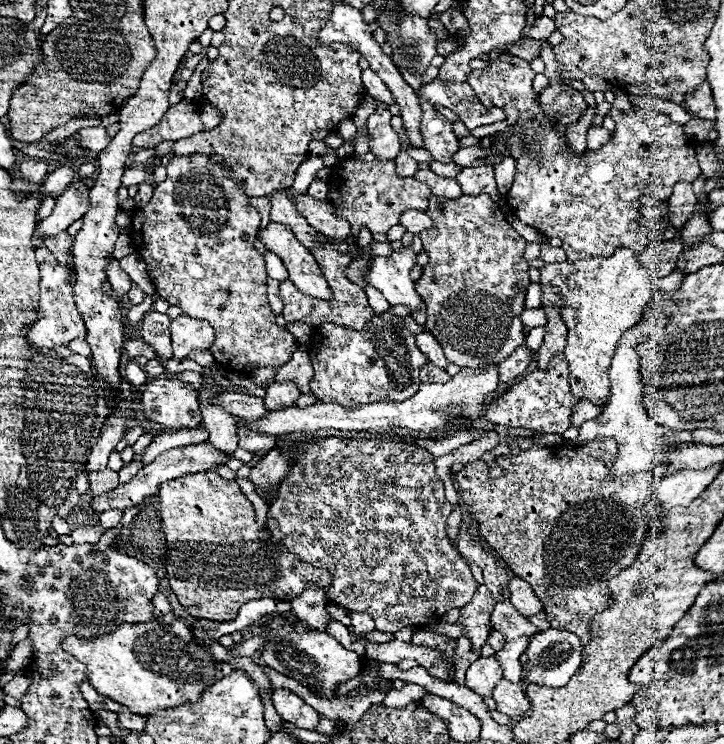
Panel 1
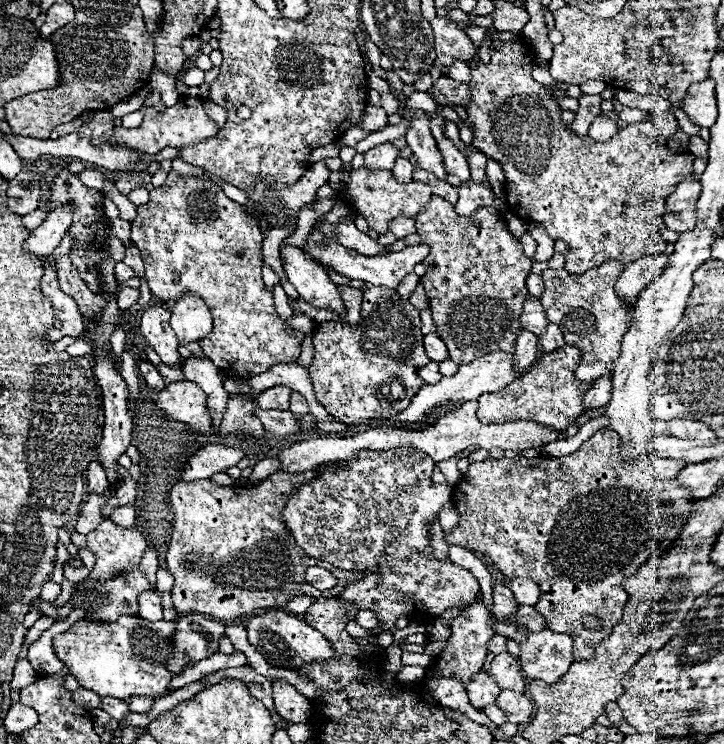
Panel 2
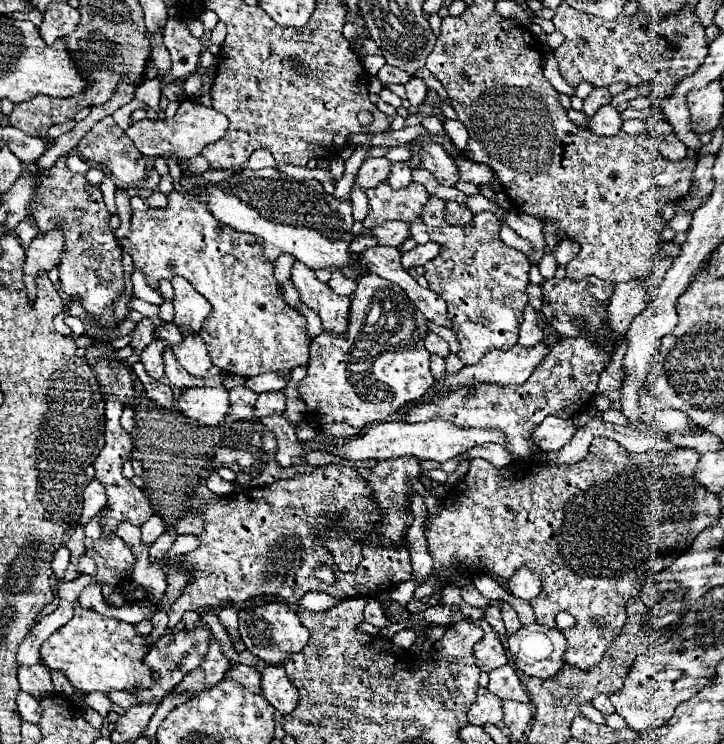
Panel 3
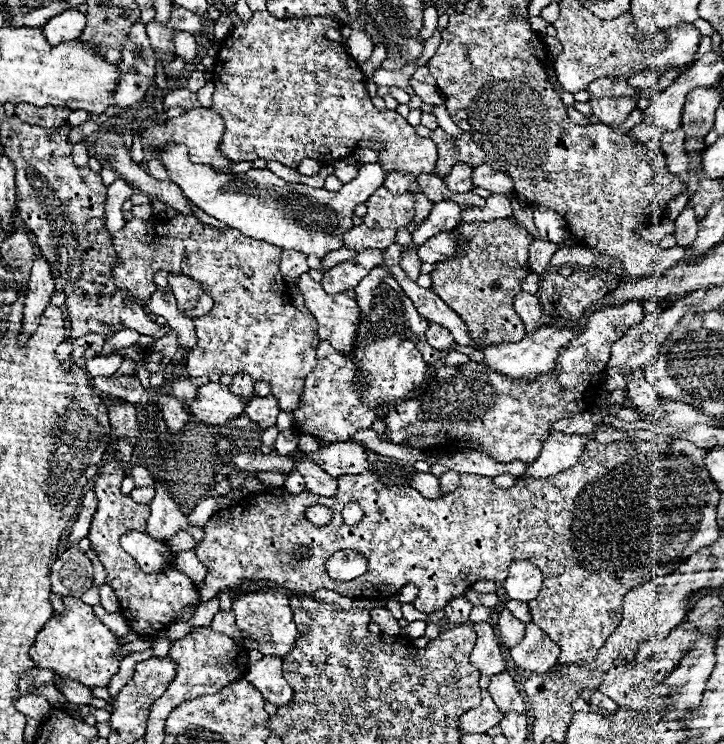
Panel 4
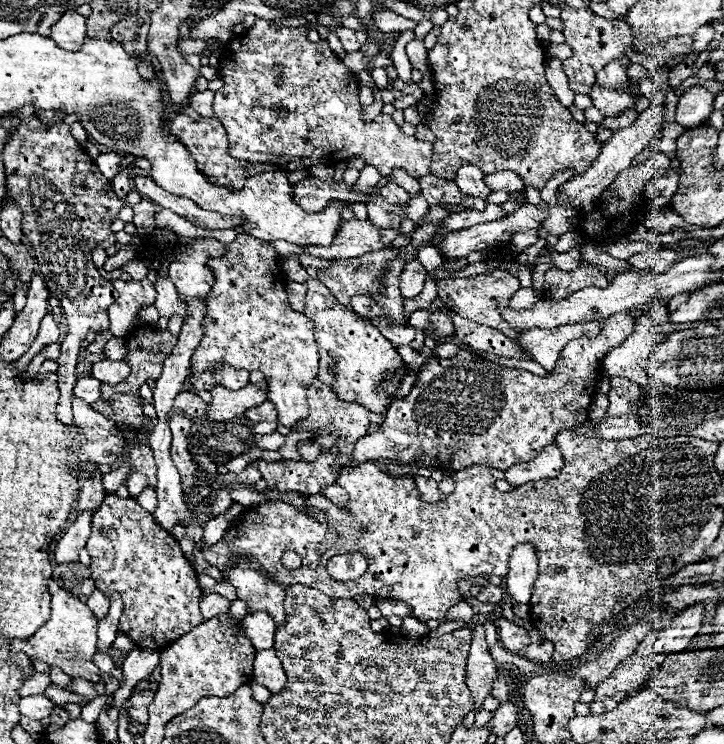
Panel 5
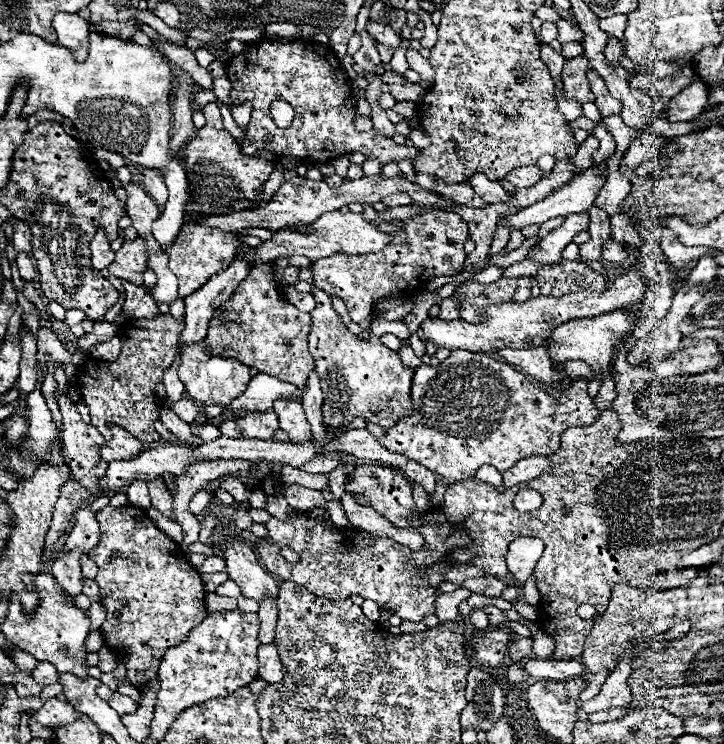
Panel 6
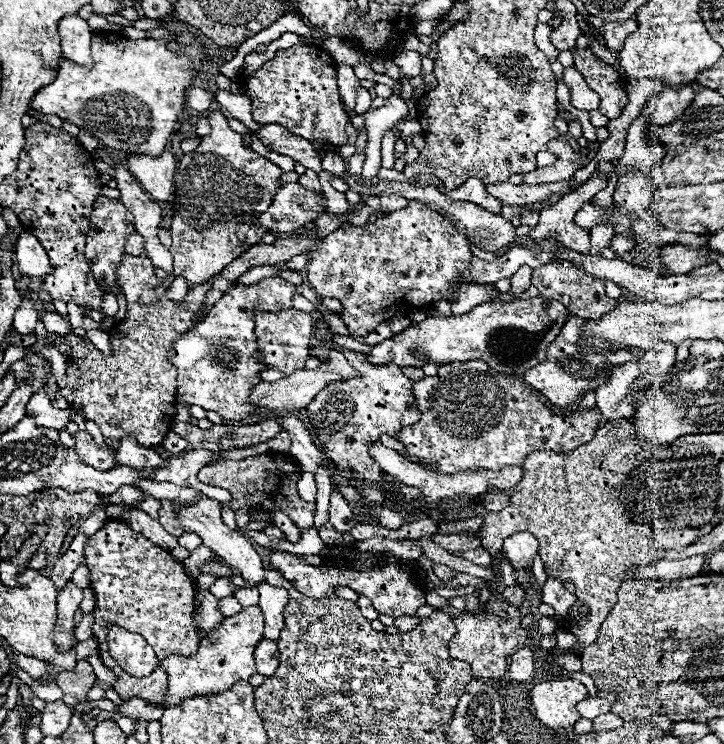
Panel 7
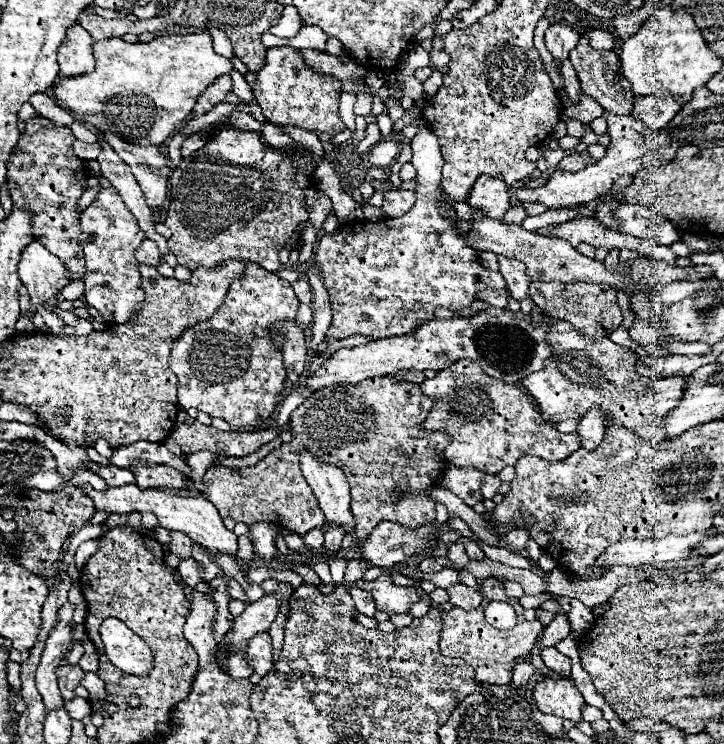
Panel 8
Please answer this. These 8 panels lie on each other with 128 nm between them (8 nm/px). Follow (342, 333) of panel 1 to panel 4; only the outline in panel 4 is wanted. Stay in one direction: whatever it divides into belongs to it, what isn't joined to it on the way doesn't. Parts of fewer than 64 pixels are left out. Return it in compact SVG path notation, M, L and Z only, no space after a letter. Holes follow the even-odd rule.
M436 202L426 220L414 230L408 246L388 246L384 260L362 278L356 286L356 300L362 310L362 322L358 328L356 350L350 356L338 354L328 342L320 342L316 348L318 366L308 374L304 394L298 410L294 410L294 428L302 434L310 434L322 442L348 442L356 430L372 428L376 420L376 408L386 400L386 408L410 396L418 388L426 374L428 364L416 350L416 336L426 332L428 322L414 310L410 298L406 298L400 284L388 274L386 268L400 264L404 248L418 250L428 238L438 232L448 232L458 226L462 208L456 202Z

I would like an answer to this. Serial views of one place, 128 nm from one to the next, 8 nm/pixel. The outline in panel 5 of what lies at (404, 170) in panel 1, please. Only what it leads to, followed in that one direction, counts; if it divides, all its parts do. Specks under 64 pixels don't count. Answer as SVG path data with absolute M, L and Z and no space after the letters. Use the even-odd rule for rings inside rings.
M388 182L386 186L382 186L380 194L382 194L382 196L386 198L386 202L390 202L390 204L406 204L406 202L410 200L408 192L406 192L404 188L400 188L398 184L394 184L394 182Z

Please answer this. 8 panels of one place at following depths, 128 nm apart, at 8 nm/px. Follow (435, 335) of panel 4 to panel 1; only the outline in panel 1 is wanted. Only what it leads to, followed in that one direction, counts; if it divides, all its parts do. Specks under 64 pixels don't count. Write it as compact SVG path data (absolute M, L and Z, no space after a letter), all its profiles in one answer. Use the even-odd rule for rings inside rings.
M422 332L422 334L416 334L416 344L418 348L428 356L430 362L434 362L436 366L444 368L448 364L446 356L444 356L444 350L440 346L440 342L430 334L430 332Z

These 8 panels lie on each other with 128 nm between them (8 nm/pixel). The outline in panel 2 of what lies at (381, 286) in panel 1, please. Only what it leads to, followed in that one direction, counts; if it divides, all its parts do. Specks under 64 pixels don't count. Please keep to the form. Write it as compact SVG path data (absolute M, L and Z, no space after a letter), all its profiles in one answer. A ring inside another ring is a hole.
M334 206L330 212L322 214L316 218L314 226L312 226L312 232L308 234L308 240L306 245L302 248L306 254L306 258L322 264L326 270L334 270L346 278L352 278L352 280L362 280L362 282L370 282L374 286L386 286L386 288L398 288L398 284L404 280L404 276L412 274L414 266L418 262L422 262L426 258L426 254L430 254L430 248L426 244L418 244L418 246L406 246L404 250L400 252L388 252L386 256L378 256L378 258L362 258L360 254L354 254L354 250L346 250L342 244L338 244L338 238L334 236L328 236L324 232L318 230L318 224L326 222L334 222L338 224L342 216L350 216L350 208L348 206Z

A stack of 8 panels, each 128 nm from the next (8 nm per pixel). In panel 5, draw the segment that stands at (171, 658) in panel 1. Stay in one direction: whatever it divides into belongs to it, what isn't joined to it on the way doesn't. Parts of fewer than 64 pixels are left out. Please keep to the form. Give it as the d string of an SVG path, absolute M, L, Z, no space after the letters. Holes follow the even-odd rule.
M48 580L48 590L52 594L52 612L50 612L50 620L30 638L20 640L14 638L12 640L12 648L16 652L24 652L30 658L38 658L50 666L58 666L62 668L64 674L72 676L72 678L84 678L88 682L98 682L98 668L92 664L92 656L96 654L96 626L98 620L94 618L92 610L80 602L74 594L66 592L62 586L58 586L54 580Z

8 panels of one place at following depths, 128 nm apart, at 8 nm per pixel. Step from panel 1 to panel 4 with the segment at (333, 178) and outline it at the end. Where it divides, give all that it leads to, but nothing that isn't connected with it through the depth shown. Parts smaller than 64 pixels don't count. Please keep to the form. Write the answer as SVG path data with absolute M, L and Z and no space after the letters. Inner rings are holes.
M378 188L368 200L368 214L364 216L364 224L368 228L402 228L408 226L414 218L414 198L410 192L394 196L386 188Z

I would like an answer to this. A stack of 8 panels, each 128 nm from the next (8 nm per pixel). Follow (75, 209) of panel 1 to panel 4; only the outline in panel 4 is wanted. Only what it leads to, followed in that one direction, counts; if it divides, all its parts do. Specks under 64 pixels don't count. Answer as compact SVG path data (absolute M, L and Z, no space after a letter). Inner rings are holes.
M38 256L32 266L32 274L28 282L28 296L24 300L24 320L22 320L22 332L18 336L20 346L24 346L28 338L36 332L40 324L40 316L46 310L52 294L54 294L52 270L48 262L42 256Z

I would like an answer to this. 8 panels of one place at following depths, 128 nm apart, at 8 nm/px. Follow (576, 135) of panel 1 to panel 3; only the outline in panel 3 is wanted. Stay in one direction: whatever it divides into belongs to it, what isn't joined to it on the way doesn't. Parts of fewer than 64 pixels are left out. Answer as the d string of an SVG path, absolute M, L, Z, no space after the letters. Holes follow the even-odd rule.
M594 88L594 92L590 92L588 98L584 98L582 112L592 118L596 114L596 110L604 104L610 104L610 100L612 100L612 94L608 92L608 88Z

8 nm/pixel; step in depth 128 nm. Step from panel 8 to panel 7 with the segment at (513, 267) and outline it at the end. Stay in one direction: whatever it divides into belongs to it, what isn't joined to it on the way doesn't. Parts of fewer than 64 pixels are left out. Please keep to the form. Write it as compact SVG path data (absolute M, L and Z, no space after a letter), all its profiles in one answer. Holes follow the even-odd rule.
M522 266L522 268L518 268L518 270L512 274L510 286L512 286L512 292L514 292L516 296L520 296L524 290L530 288L530 274L532 274L532 268L528 268L528 266Z

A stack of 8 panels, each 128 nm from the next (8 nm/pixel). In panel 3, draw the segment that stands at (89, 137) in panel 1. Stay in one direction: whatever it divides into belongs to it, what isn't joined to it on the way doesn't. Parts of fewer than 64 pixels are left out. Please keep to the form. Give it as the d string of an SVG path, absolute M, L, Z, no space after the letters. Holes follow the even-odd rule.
M182 102L174 118L164 118L164 120L140 120L136 124L130 124L126 134L132 138L134 146L144 154L144 156L182 156L182 158L196 158L202 154L204 146L218 142L228 130L228 118L214 108L206 108L196 102Z

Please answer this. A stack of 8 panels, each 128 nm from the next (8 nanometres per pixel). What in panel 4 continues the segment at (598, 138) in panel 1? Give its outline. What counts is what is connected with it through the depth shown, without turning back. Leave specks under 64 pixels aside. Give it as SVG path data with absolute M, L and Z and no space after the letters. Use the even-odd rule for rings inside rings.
M612 96L612 98L592 98L590 100L594 116L602 120L606 126L616 126L628 118L628 114L636 108L636 98L628 96Z

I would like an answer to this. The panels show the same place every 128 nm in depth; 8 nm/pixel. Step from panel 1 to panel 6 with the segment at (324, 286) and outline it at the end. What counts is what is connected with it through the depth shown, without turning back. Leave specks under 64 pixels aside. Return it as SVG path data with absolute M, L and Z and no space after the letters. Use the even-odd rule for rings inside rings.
M312 290L316 298L316 308L312 312L312 332L308 336L310 354L316 362L316 372L320 374L320 384L324 392L322 420L332 436L346 432L354 418L364 418L366 424L376 424L382 428L392 428L398 420L412 414L410 382L414 370L404 368L398 352L380 344L380 338L358 340L342 324L340 316L330 306L330 296L322 290Z

